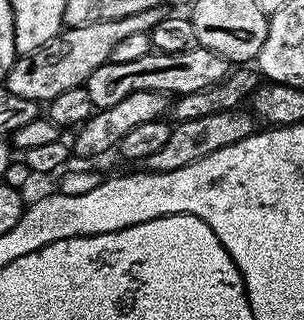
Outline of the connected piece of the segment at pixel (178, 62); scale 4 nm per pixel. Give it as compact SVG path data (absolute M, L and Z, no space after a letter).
M203 47L183 50L179 54L154 51L135 62L107 62L87 78L83 86L91 94L94 109L115 106L129 94L139 91L153 91L172 94L174 97L191 94L195 90L207 90L224 80L231 71L230 61Z

